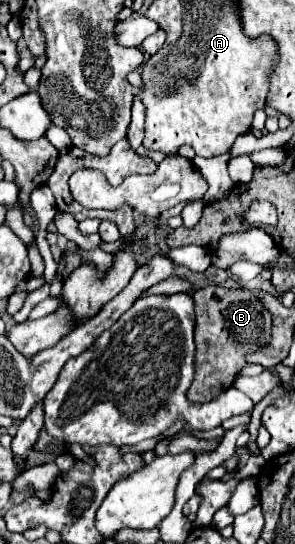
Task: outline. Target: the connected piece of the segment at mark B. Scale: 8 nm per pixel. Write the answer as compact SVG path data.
M208 285L192 295L196 303L196 377L188 387L192 403L208 403L226 391L246 363L244 355L268 345L272 319L252 291Z

